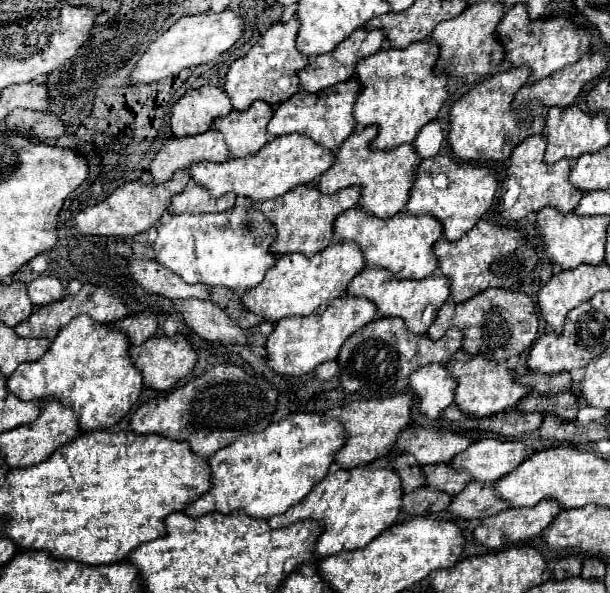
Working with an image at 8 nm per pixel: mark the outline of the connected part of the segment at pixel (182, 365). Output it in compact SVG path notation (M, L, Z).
M181 334L157 336L157 338L149 338L141 346L131 346L131 358L133 358L133 364L137 368L141 368L145 386L155 388L155 390L173 388L181 378L191 374L195 364L197 364L197 352L193 350L191 342L185 336L181 336Z

